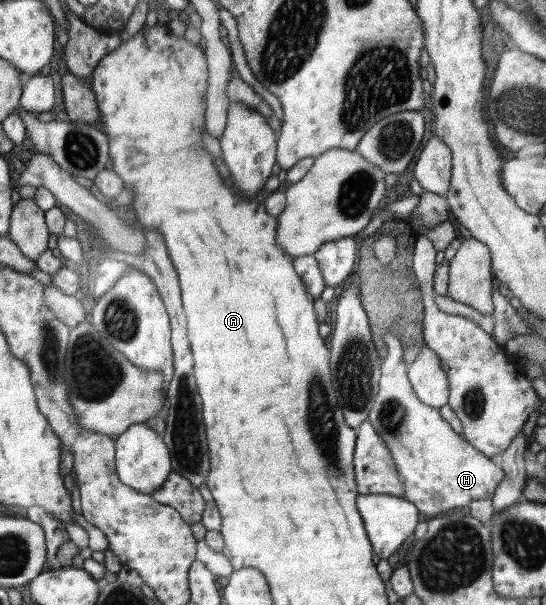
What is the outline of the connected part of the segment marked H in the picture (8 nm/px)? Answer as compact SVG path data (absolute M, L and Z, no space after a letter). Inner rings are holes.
M387 333L383 339L387 345L388 354L381 364L378 392L368 419L377 435L381 435L381 440L397 465L400 481L404 484L404 498L417 506L420 513L430 518L444 514L455 507L466 510L471 501L492 499L499 483L504 479L503 468L472 447L462 435L453 431L450 424L441 418L440 409L425 405L417 397L407 375L409 369L404 361L401 341L391 333Z

